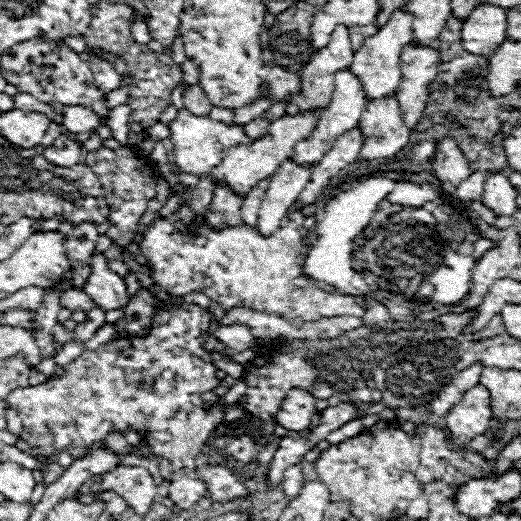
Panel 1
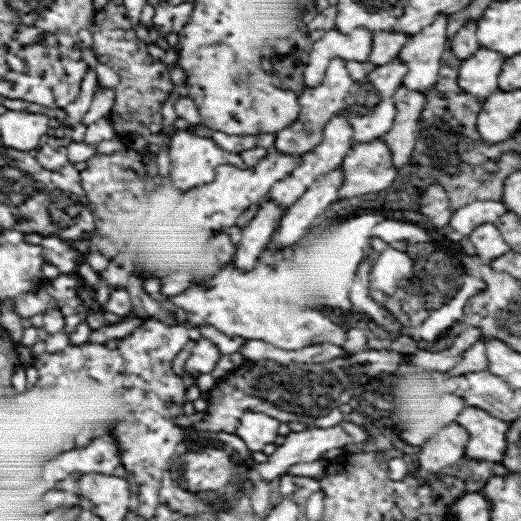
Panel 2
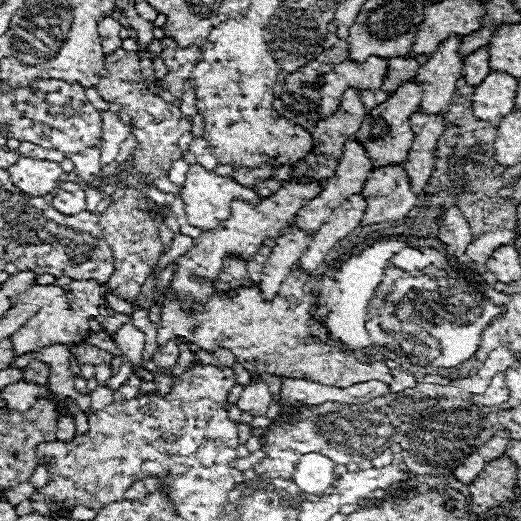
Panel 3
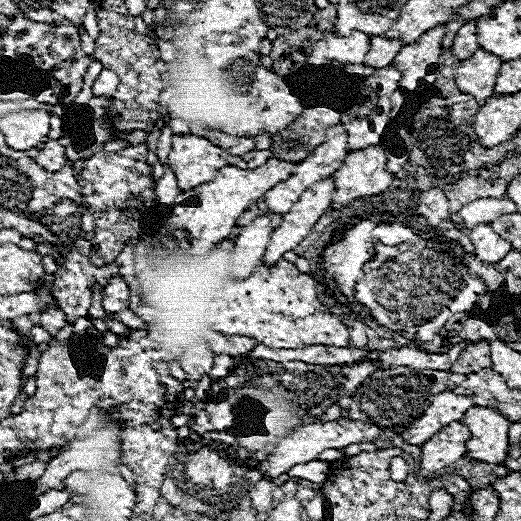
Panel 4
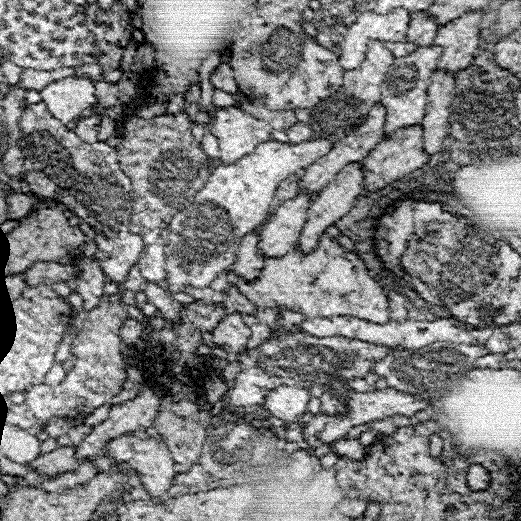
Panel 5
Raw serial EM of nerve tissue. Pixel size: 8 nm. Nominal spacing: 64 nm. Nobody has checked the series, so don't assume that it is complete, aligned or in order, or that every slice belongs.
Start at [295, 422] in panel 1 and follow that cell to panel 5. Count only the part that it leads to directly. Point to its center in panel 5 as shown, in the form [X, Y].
[288, 403]

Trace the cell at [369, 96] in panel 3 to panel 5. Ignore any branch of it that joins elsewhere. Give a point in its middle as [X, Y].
[398, 50]

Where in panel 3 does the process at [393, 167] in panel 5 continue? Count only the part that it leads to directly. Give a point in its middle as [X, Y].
[390, 198]

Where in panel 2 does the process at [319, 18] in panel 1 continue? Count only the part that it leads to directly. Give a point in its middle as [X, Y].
[355, 47]

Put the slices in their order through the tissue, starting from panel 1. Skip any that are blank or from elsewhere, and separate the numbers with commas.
1, 3, 2, 4, 5

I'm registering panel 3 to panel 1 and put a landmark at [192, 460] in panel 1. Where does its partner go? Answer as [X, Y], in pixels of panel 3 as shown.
[213, 520]

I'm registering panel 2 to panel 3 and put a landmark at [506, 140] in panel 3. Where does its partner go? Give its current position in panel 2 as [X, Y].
[492, 114]

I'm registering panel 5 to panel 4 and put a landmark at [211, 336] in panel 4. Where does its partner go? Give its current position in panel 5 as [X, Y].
[249, 308]

